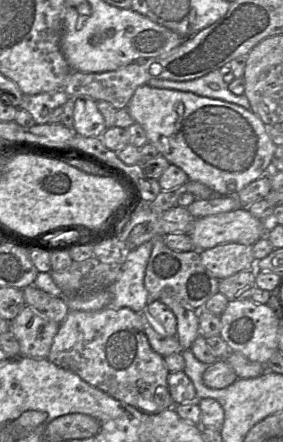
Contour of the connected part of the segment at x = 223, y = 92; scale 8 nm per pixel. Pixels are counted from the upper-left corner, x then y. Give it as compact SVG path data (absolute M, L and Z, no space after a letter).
M214 70L205 76L189 81L171 81L165 79L151 79L147 83L151 87L173 89L183 92L192 92L199 96L219 99L237 104L251 110L251 105L245 94L232 93L219 70Z

